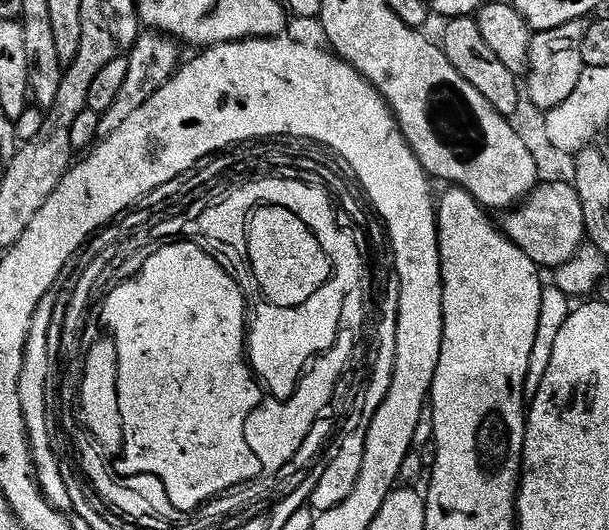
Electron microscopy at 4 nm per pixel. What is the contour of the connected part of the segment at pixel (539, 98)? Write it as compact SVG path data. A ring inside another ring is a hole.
M576 18L562 26L531 33L524 74L524 94L542 111L551 110L560 104L560 100L564 100L564 96L576 88L576 80L580 80L583 67L578 44L585 31L586 22L582 18Z

